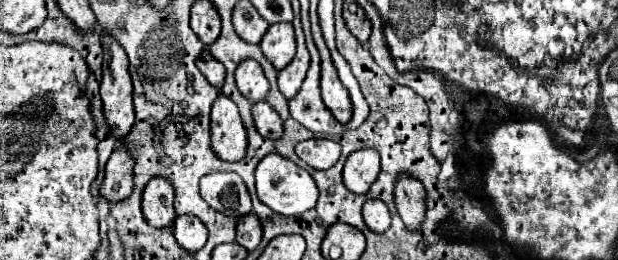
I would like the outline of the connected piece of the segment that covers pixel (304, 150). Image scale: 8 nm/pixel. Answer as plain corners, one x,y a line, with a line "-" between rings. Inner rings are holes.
311,138
311,140
303,140
297,144
295,148
297,156
307,162
311,168
317,170
327,170
331,168
341,154
341,146
333,140
325,140
325,138

